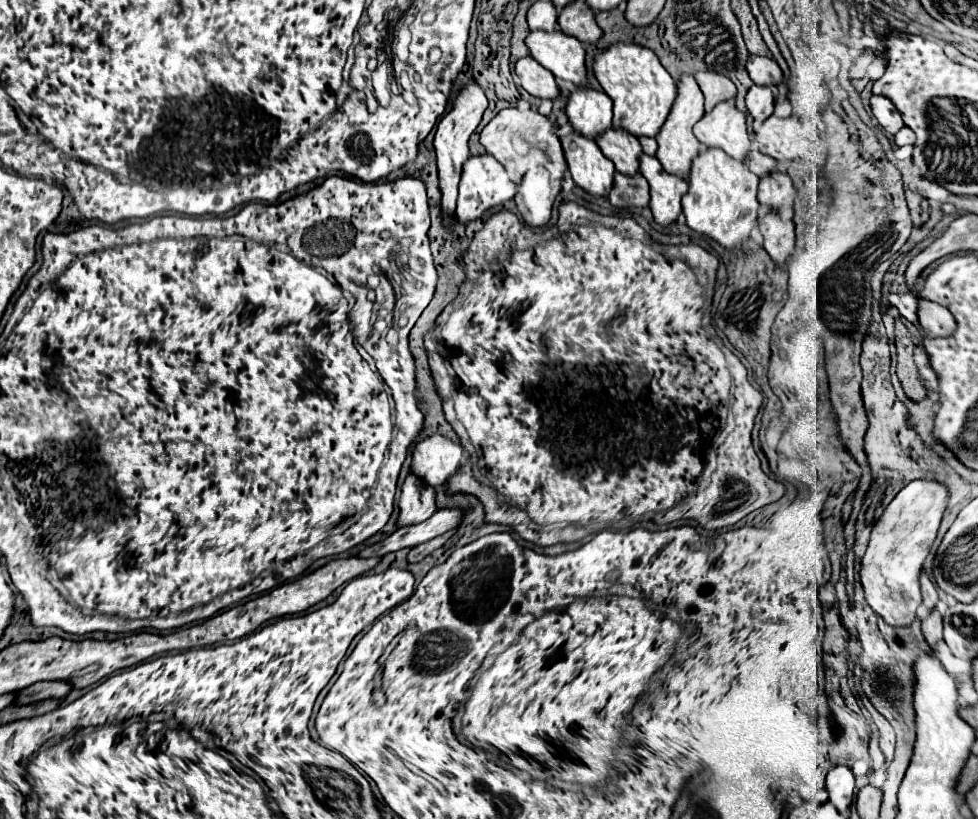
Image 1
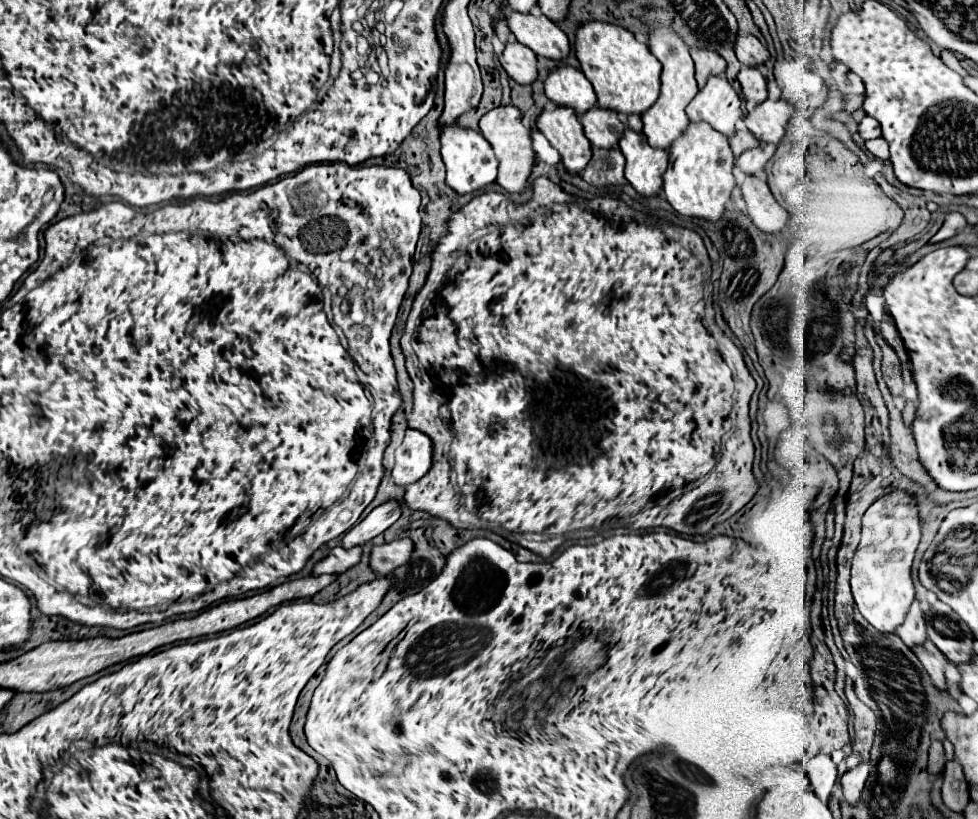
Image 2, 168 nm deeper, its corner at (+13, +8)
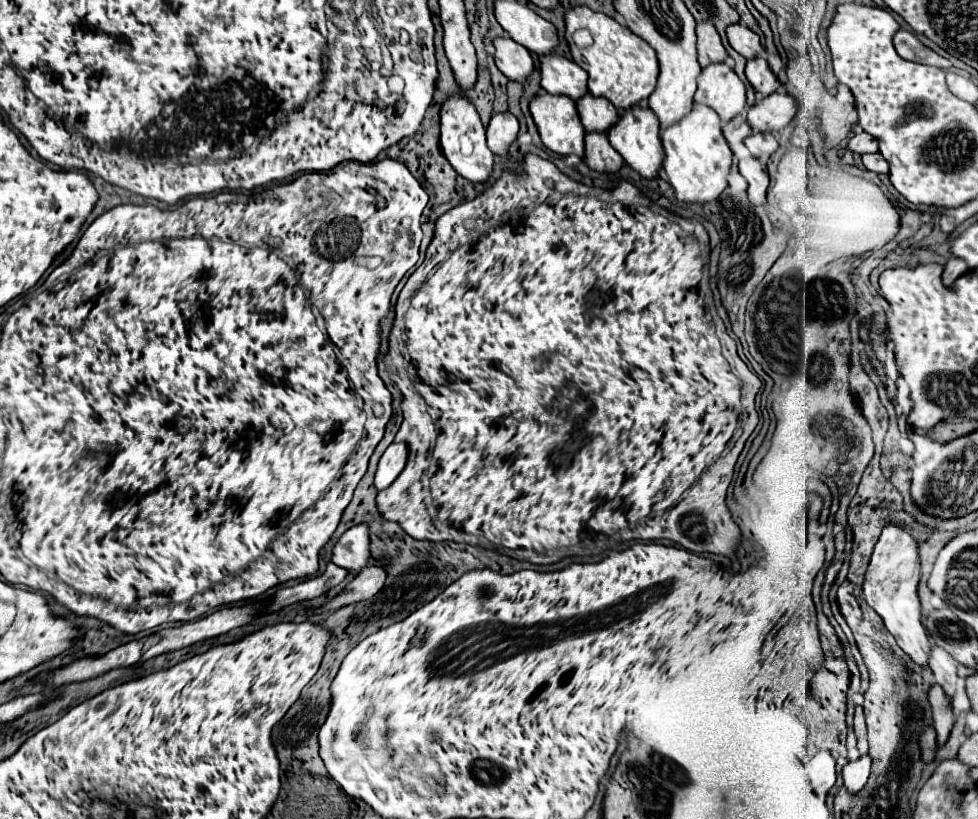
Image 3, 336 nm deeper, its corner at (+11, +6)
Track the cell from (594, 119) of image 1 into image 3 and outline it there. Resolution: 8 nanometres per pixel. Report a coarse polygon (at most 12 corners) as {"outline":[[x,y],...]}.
{"outline":[[539,57],[541,87],[573,101],[587,93],[587,73],[573,61]]}

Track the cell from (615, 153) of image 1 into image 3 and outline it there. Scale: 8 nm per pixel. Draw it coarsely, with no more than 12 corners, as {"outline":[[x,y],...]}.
{"outline":[[587,93],[575,105],[587,133],[619,119],[615,105]]}

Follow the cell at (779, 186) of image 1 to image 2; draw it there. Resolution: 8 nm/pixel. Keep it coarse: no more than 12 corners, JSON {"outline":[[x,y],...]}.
{"outline":[[763,145],[745,151],[737,167],[745,175],[765,177],[765,165],[775,147]]}

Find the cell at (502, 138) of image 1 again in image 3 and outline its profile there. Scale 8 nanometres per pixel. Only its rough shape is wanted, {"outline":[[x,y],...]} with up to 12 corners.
{"outline":[[493,113],[487,125],[487,147],[507,155],[519,123],[515,115]]}

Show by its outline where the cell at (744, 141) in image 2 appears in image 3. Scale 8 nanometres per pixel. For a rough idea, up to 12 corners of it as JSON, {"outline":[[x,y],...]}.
{"outline":[[743,115],[733,117],[723,135],[729,143],[749,137],[751,125]]}

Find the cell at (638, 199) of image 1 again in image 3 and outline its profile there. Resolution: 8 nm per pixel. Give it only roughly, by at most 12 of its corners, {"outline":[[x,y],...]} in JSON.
{"outline":[[607,133],[585,135],[585,163],[615,173],[623,157]]}

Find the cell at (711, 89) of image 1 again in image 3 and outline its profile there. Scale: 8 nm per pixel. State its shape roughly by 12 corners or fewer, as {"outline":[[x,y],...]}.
{"outline":[[711,21],[697,23],[699,65],[721,63],[727,51]]}

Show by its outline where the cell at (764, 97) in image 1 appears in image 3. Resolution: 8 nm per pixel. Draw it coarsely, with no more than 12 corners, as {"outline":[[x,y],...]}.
{"outline":[[763,57],[749,59],[745,73],[753,89],[771,95],[781,87]]}

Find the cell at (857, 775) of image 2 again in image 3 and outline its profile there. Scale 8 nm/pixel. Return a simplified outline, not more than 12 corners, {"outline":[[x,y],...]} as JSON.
{"outline":[[871,757],[849,761],[841,771],[845,789],[859,791],[867,783]]}

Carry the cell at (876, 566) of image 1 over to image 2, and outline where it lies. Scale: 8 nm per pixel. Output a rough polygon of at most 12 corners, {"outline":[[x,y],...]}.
{"outline":[[913,495],[863,515],[851,593],[881,633],[905,619],[921,539]]}

